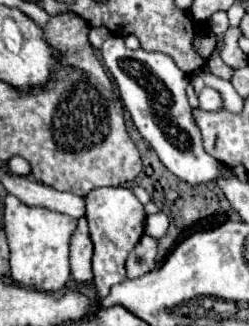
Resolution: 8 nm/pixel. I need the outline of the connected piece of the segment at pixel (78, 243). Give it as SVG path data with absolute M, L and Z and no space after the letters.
M85 217L79 219L75 235L71 235L71 279L75 283L91 283L93 275L91 275L91 255L93 255L93 243L89 239L89 231L87 231L87 221Z

